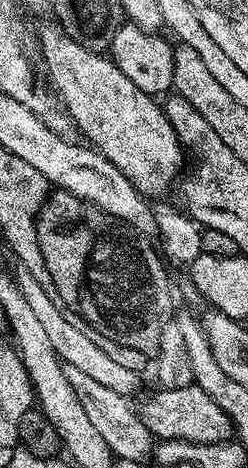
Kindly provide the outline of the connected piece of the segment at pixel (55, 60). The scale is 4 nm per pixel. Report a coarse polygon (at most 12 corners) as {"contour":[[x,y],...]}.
{"contour":[[56,22],[37,35],[70,117],[146,197],[187,159],[164,106]]}

